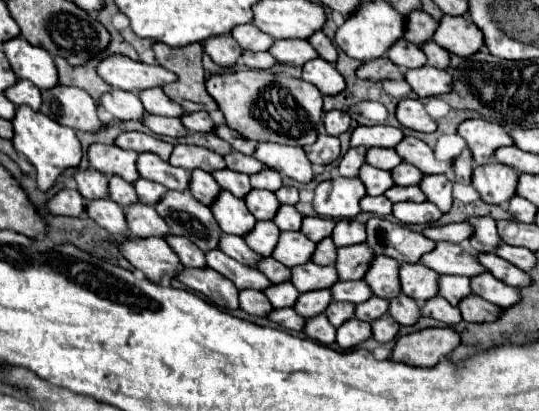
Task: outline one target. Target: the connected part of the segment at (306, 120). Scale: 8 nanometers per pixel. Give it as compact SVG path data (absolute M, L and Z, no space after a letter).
M245 69L209 75L207 91L223 111L225 123L247 139L257 143L275 141L297 147L309 145L317 139L317 123L323 113L323 95L315 89L315 85L307 85L303 79L273 73L269 69Z

